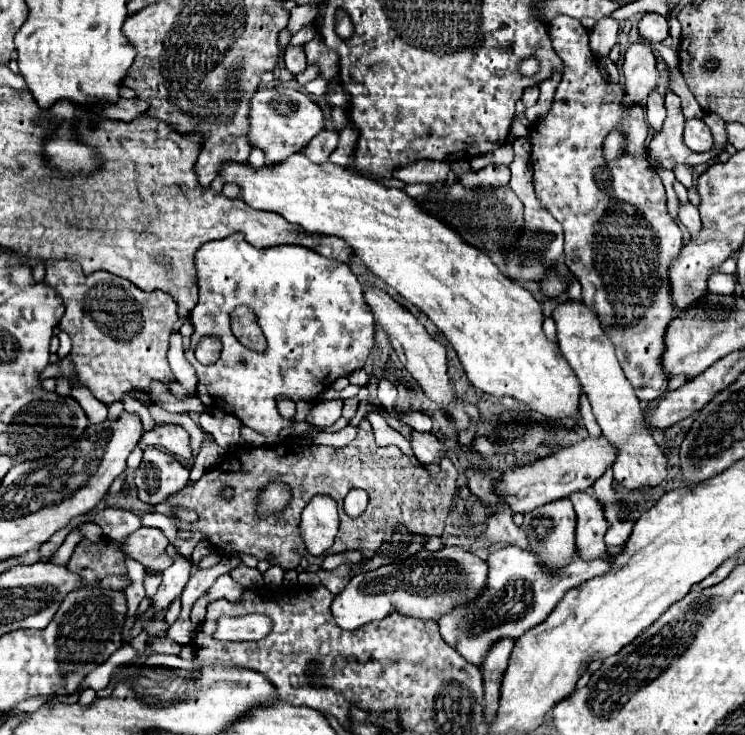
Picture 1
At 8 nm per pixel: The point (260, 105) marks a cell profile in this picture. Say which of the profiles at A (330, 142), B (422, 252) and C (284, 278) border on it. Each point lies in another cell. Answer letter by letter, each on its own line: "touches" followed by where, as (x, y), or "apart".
A: touches (312, 138)
B: touches (290, 155)
C: apart

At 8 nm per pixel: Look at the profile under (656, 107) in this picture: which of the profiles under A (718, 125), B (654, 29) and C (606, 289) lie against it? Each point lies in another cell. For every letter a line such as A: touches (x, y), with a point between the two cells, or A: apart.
A: apart
B: apart
C: touches (647, 122)

